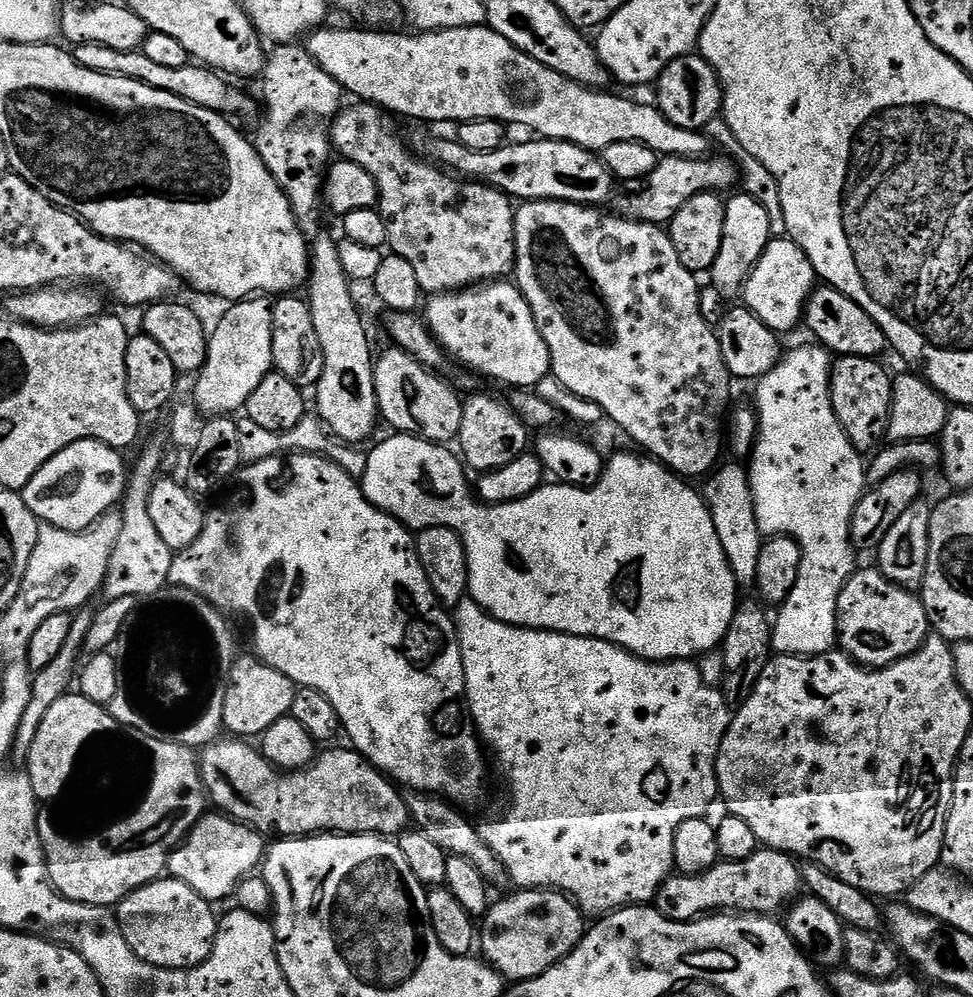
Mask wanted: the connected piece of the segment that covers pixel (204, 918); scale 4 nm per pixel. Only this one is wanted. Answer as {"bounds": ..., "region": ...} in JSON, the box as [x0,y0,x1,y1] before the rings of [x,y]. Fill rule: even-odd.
{"bounds":[114,878,218,968],"region":[[[161,878],[131,892],[125,900],[115,905],[114,915],[122,930],[122,938],[126,938],[130,950],[139,960],[153,964],[156,968],[196,968],[202,962],[206,962],[206,958],[210,958],[216,941],[218,912],[212,908],[215,907],[190,886],[186,886],[186,882]]]}

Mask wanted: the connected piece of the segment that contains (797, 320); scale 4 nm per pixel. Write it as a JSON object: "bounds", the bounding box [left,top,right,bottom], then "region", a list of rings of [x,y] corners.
{"bounds":[742,238,818,334],"region":[[[773,238],[768,241],[762,258],[742,285],[742,304],[764,323],[771,332],[785,334],[791,328],[801,327],[804,307],[818,284],[818,277],[810,258],[791,238]]]}

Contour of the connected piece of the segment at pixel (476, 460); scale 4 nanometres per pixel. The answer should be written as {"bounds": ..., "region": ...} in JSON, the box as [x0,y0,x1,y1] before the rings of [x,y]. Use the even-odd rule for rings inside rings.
{"bounds":[458,396,530,474],"region":[[[472,396],[469,400],[463,401],[464,409],[462,410],[462,426],[458,437],[458,445],[460,444],[458,452],[463,463],[471,471],[473,468],[476,474],[493,472],[502,466],[510,466],[510,462],[514,462],[514,458],[523,456],[529,451],[530,436],[528,440],[528,435],[530,435],[530,429],[528,425],[516,415],[515,411],[505,401],[504,404],[492,396]]]}

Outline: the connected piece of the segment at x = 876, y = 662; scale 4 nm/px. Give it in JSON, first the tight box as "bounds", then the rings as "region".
{"bounds":[836,567,929,669],"region":[[[857,567],[842,586],[836,607],[836,638],[839,647],[857,664],[873,669],[905,660],[923,646],[929,635],[923,599],[915,591],[890,582],[879,567]]]}

